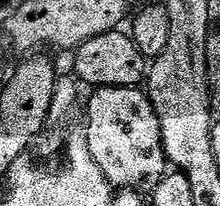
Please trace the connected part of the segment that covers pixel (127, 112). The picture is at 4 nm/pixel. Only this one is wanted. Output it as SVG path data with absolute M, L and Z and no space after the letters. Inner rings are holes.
M141 86L100 87L93 92L86 107L86 132L84 138L92 161L100 165L100 173L114 189L152 189L168 171L168 160L164 153L164 141L160 133L158 111L150 104L150 96Z

